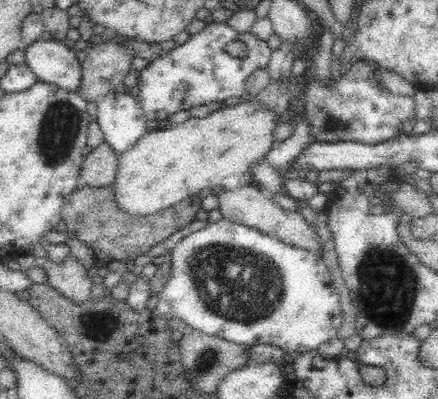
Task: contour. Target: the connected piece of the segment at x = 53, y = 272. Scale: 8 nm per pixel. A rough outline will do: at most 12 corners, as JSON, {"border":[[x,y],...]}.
{"border":[[73,256],[41,267],[71,303],[91,299],[95,283]]}

